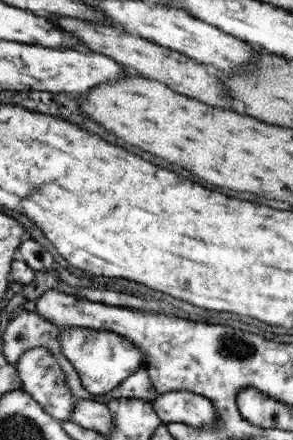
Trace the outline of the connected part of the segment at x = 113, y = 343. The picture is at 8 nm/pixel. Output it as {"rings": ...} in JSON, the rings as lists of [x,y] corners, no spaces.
{"rings":[[[67,326],[60,329],[59,341],[62,342],[62,352],[66,359],[77,370],[83,387],[95,395],[109,393],[133,372],[147,365],[142,357],[143,351],[134,342],[116,333]]]}

